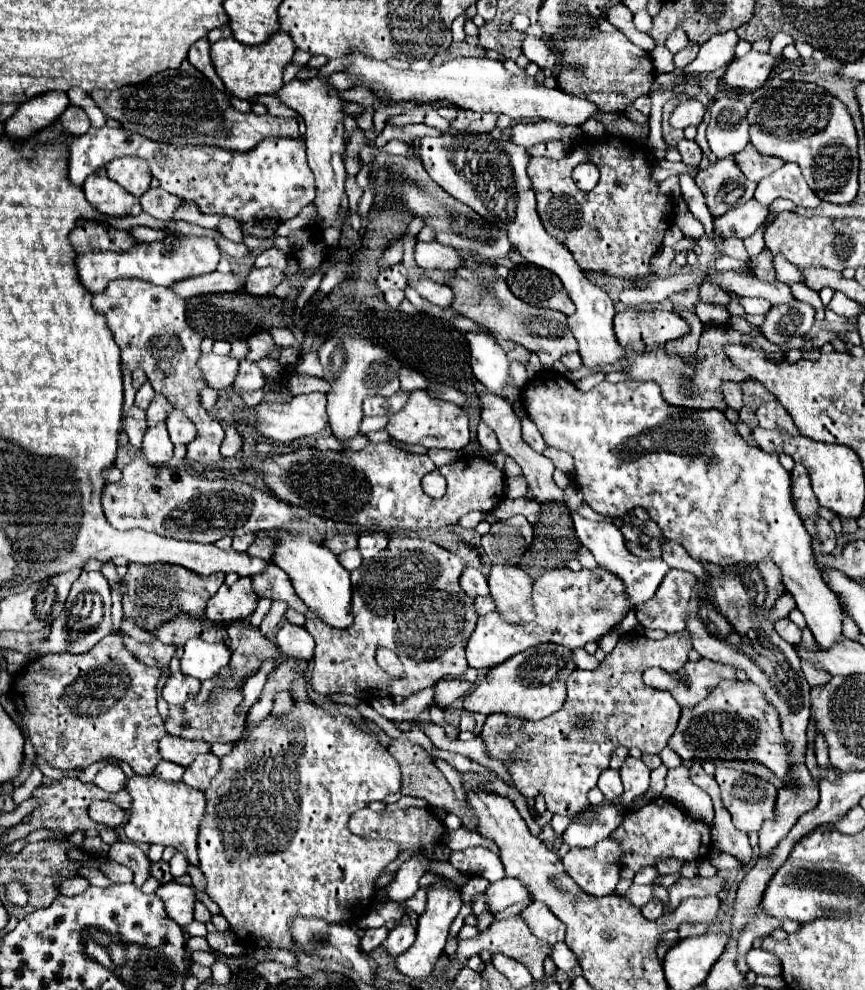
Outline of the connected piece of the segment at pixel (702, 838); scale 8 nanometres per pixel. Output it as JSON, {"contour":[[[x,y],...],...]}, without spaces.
{"contour":[[[656,799],[624,817],[624,823],[610,835],[624,847],[624,867],[638,873],[644,867],[656,867],[662,859],[674,857],[682,863],[704,859],[712,847],[710,827],[696,819],[688,819],[684,811],[666,799]]]}

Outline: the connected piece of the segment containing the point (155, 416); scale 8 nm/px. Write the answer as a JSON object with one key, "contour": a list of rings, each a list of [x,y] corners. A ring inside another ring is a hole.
{"contour":[[[156,395],[146,411],[146,419],[148,419],[148,427],[154,427],[156,423],[162,423],[166,421],[166,417],[170,415],[174,407],[168,403],[168,399],[164,395]]]}

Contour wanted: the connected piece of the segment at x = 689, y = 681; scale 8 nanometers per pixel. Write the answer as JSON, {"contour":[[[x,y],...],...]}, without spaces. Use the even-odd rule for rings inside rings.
{"contour":[[[700,659],[696,663],[688,661],[686,667],[676,675],[668,675],[662,669],[644,671],[644,683],[656,689],[670,691],[680,707],[692,707],[706,699],[708,693],[722,679],[736,681],[736,671],[728,665],[714,663],[710,659]]]}

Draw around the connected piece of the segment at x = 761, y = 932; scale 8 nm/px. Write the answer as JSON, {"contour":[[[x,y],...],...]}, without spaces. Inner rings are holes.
{"contour":[[[758,905],[756,913],[754,913],[754,917],[752,917],[752,923],[742,931],[740,941],[738,941],[738,969],[740,969],[742,973],[748,973],[748,965],[746,965],[744,957],[746,957],[748,949],[752,949],[752,941],[758,939],[758,937],[766,937],[766,935],[770,935],[774,929],[780,929],[780,927],[782,927],[782,923],[780,923],[778,919],[772,919],[772,917],[764,915],[762,907]]]}

